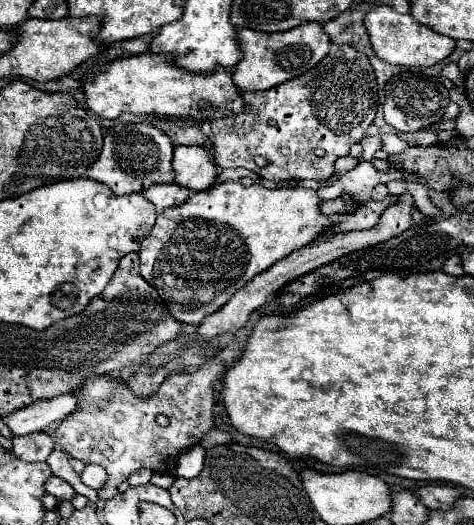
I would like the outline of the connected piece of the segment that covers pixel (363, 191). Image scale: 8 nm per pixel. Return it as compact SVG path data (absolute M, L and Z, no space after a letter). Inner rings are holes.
M361 161L353 171L341 175L341 179L331 177L331 185L319 189L321 199L337 199L343 191L353 193L359 201L369 201L371 199L371 189L377 183L389 183L389 181L401 181L407 177L407 171L377 171L373 163Z

